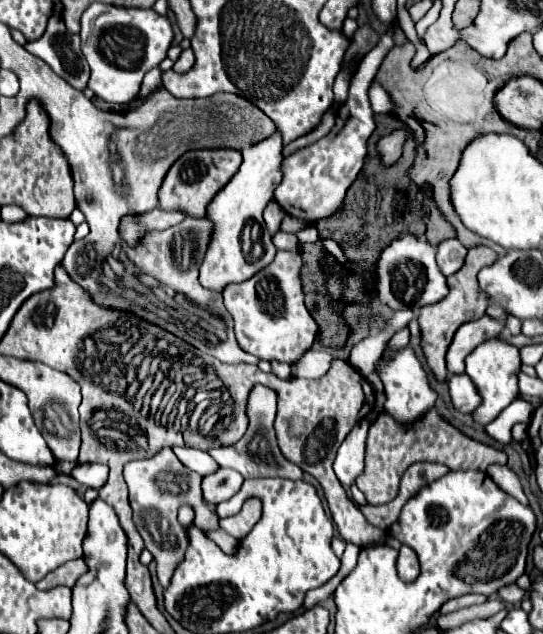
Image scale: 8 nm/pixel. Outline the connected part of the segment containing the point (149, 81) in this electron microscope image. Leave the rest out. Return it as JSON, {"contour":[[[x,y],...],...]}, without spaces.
{"contour":[[[153,69],[153,71],[149,71],[145,77],[143,77],[143,85],[141,85],[141,99],[139,99],[139,103],[135,103],[135,107],[139,107],[141,103],[143,103],[143,99],[152,93],[157,87],[162,86],[162,70],[157,71],[157,69]]]}

